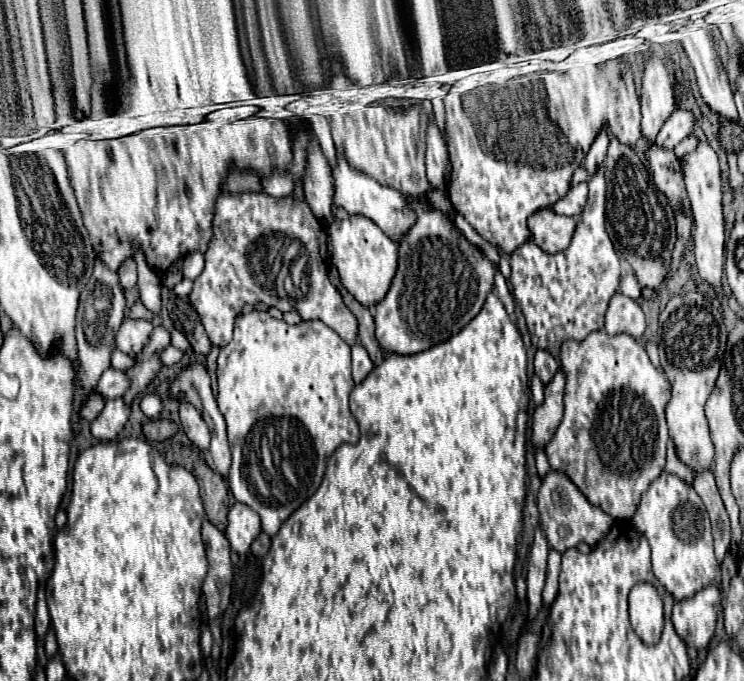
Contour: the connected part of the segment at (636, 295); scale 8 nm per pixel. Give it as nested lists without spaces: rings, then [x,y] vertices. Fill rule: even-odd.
[[[624,272],[622,282],[620,282],[620,292],[632,300],[640,300],[642,298],[642,286],[638,284],[634,272]]]

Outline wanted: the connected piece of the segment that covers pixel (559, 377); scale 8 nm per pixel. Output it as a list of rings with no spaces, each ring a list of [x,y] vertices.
[[[562,368],[556,372],[554,380],[544,388],[544,406],[536,408],[532,424],[532,440],[536,446],[546,446],[554,436],[558,424],[564,416],[564,388],[566,372]]]

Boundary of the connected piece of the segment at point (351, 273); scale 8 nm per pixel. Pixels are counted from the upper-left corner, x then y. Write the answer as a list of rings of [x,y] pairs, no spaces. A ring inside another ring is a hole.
[[[352,214],[344,220],[332,220],[326,224],[326,248],[332,264],[338,268],[340,282],[362,306],[374,306],[386,296],[398,264],[398,244],[370,218]]]

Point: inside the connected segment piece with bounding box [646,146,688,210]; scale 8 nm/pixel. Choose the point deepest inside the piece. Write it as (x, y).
(665, 168)

